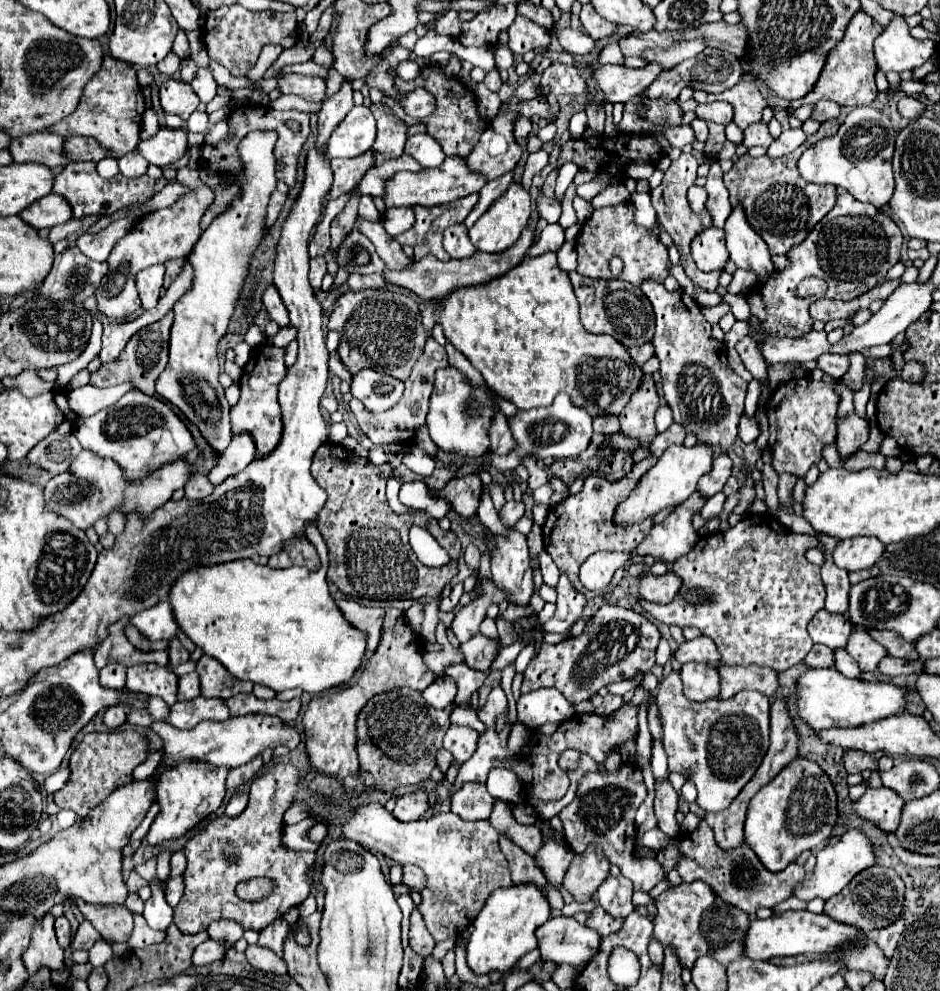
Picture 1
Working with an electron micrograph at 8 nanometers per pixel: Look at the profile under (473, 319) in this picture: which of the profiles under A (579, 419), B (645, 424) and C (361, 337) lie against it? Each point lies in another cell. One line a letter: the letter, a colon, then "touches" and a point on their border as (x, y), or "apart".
A: touches (553, 402)
B: touches (631, 394)
C: touches (422, 323)

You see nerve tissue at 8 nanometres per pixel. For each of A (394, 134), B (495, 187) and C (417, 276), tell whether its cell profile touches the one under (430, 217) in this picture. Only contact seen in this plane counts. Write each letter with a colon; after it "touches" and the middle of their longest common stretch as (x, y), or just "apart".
A: apart
B: touches (472, 207)
C: touches (434, 256)

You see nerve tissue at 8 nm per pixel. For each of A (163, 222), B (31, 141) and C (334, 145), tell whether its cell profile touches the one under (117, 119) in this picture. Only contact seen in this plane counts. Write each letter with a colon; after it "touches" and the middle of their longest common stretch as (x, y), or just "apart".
A: apart
B: touches (55, 132)
C: apart

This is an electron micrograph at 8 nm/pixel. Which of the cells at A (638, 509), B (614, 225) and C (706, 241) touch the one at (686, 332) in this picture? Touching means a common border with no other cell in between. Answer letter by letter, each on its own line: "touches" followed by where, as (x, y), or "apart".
A: touches (706, 444)
B: touches (650, 279)
C: apart

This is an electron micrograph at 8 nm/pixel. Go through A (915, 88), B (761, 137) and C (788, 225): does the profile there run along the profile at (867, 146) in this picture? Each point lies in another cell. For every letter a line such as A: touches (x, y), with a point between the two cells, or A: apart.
A: apart
B: apart
C: touches (801, 154)

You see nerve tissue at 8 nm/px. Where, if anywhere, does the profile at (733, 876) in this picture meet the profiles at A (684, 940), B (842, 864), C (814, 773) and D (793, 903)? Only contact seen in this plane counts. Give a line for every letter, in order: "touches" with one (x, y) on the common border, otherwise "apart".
A: touches (719, 896)
B: touches (798, 884)
C: touches (761, 860)
D: touches (782, 901)

